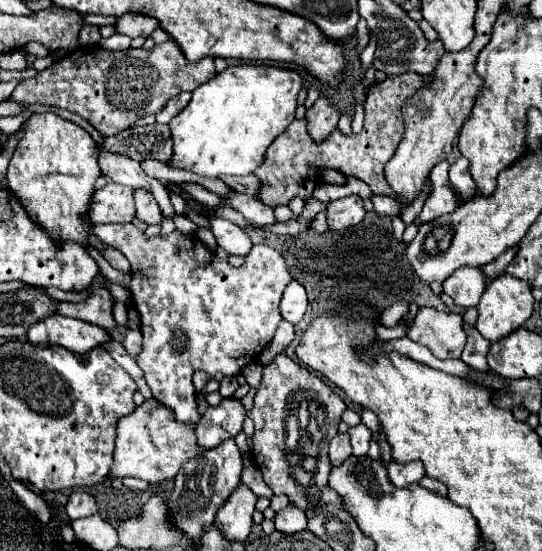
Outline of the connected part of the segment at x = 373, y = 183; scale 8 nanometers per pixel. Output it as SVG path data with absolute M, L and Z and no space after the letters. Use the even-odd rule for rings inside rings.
M405 72L399 76L389 76L383 82L375 82L369 88L367 100L365 100L365 126L361 134L343 134L339 128L323 140L323 144L315 144L311 140L311 134L307 132L307 120L295 120L287 132L283 132L267 150L267 156L263 164L253 172L259 180L259 202L277 208L281 204L289 204L291 198L301 196L309 198L315 184L321 184L319 176L315 176L315 168L333 168L345 176L353 176L363 180L373 194L383 194L397 198L391 186L385 180L385 164L395 154L401 138L403 138L403 118L401 118L401 106L403 102L413 96L419 88L427 86L429 82L415 72Z

